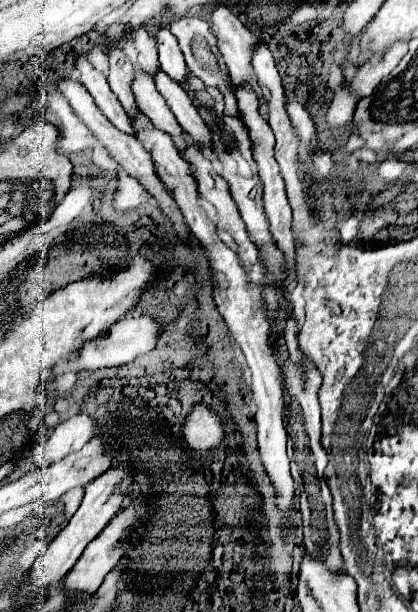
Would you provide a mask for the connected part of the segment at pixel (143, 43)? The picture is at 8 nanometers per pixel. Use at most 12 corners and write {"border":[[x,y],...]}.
{"border":[[146,27],[132,31],[138,51],[136,65],[154,75],[158,65],[156,41]]}

